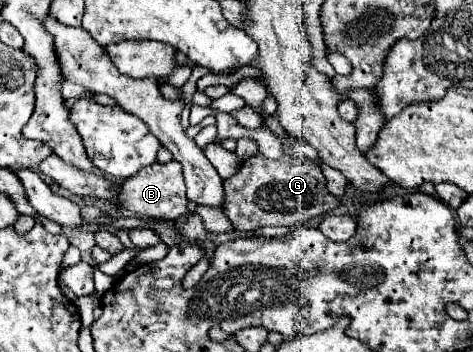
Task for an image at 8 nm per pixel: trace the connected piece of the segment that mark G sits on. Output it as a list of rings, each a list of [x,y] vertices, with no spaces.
[[[264,155],[250,157],[224,185],[224,213],[238,231],[256,231],[266,225],[302,225],[318,215],[340,205],[326,189],[326,179],[314,159],[266,159]]]

